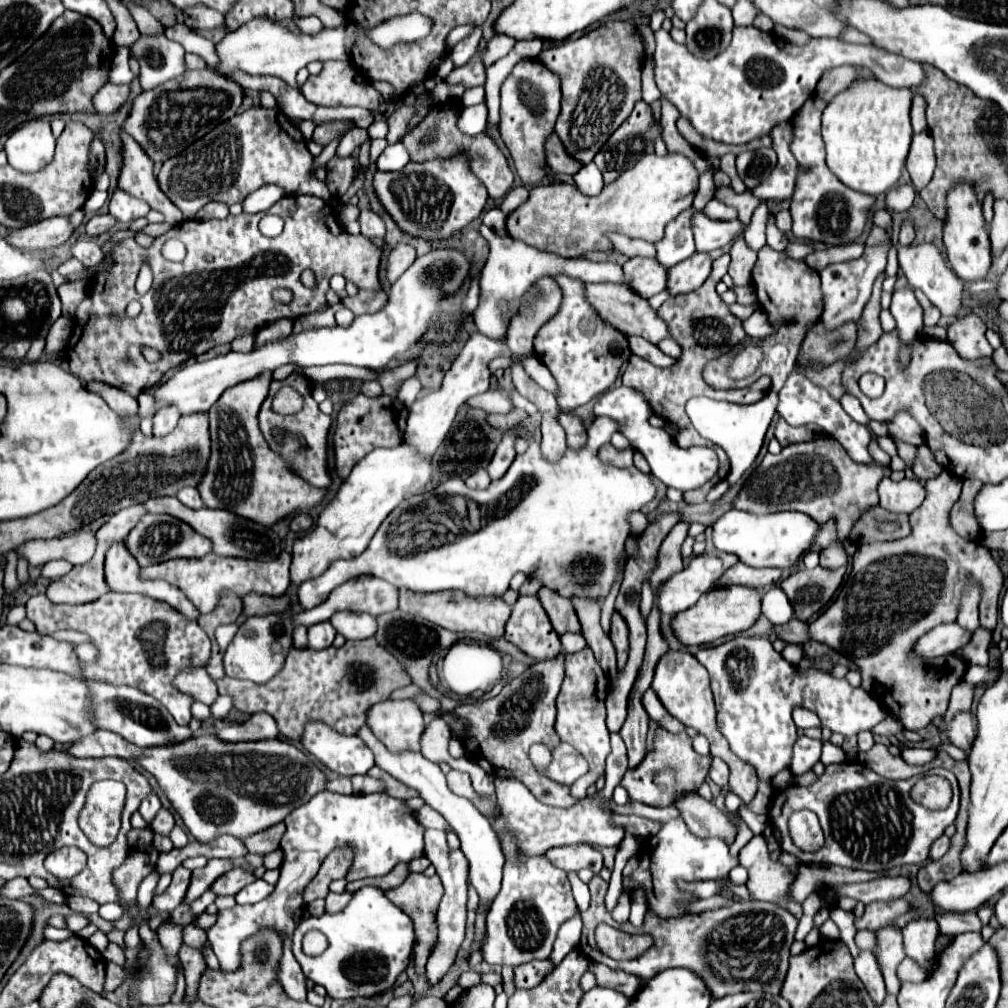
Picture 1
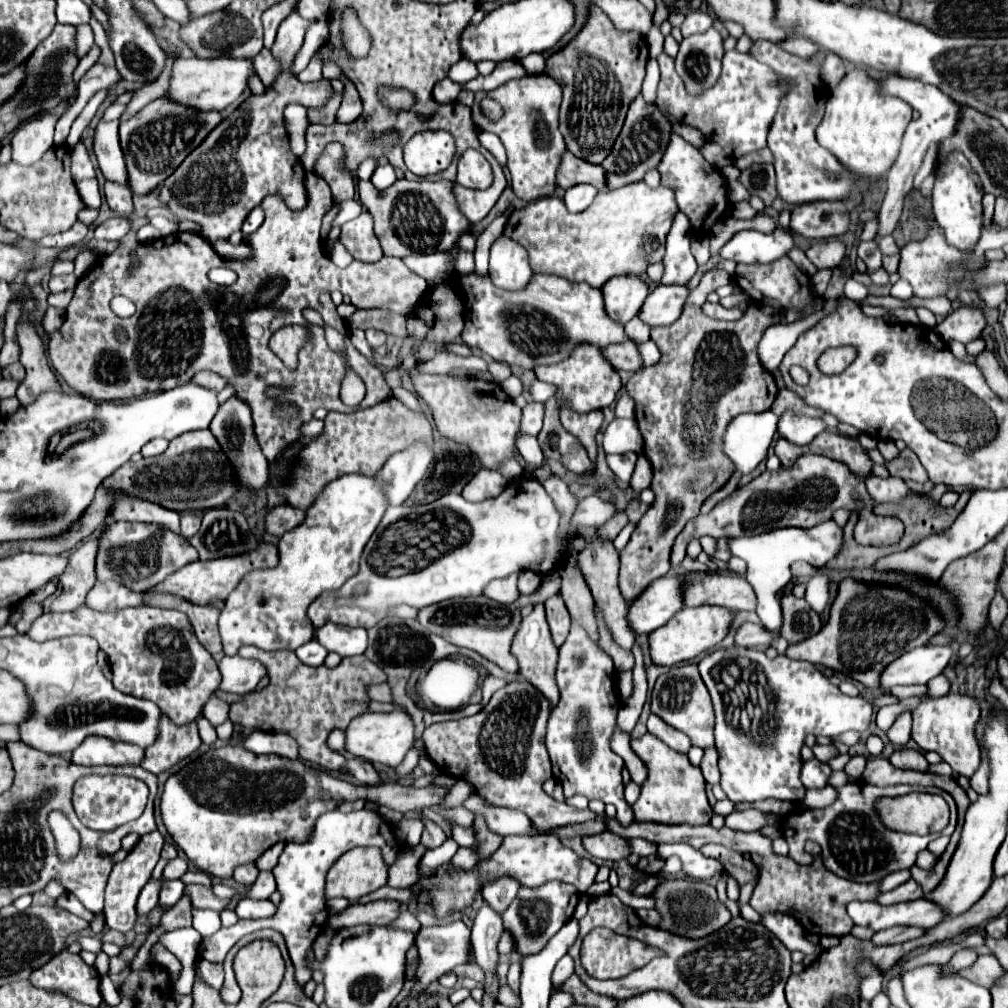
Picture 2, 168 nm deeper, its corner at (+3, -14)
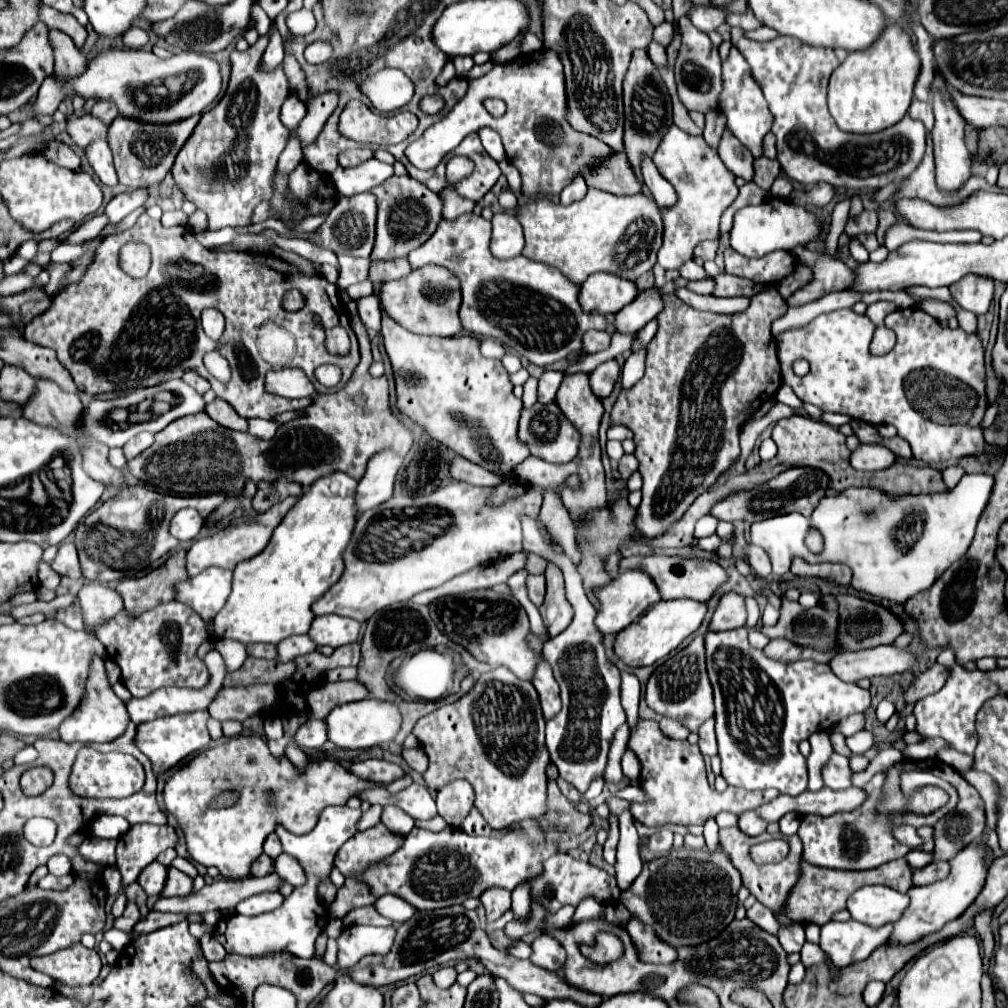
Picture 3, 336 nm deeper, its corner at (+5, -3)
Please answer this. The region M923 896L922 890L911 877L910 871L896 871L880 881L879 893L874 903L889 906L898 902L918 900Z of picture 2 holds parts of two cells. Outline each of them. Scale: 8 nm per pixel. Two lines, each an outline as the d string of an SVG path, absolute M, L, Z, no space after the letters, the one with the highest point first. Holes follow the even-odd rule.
M896 871L887 875L879 883L879 893L887 892L893 888L900 886L911 878L910 871Z
M911 877L907 882L900 884L900 886L897 886L892 890L878 893L874 899L874 903L881 904L882 906L889 906L898 904L898 902L918 900L918 898L923 896L923 892L918 886L918 883Z

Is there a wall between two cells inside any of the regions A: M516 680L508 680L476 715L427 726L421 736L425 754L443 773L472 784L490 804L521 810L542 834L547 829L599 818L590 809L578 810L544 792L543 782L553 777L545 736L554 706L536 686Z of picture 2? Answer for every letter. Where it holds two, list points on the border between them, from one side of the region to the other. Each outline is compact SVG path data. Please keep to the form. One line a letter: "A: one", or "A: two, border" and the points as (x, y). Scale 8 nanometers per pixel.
A: one

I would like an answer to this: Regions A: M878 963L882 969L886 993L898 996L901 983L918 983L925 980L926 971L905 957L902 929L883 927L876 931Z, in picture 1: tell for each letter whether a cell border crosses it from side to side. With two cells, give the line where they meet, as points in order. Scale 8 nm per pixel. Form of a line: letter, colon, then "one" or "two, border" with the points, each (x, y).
A: two, border (906, 957), (895, 968), (895, 975), (902, 982)

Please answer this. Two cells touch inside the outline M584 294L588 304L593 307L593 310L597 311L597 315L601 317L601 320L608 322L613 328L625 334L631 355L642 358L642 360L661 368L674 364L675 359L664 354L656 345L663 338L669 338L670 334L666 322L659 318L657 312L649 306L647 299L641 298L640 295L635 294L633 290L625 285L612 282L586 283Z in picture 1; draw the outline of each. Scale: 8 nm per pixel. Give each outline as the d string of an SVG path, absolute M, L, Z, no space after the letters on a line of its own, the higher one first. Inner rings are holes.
M612 282L586 283L584 294L588 304L597 311L601 320L608 322L613 328L625 334L625 337L638 336L649 340L652 344L657 344L663 338L670 337L666 322L659 318L657 312L649 306L647 299L641 298L625 285Z
M632 335L627 336L627 339L631 355L642 358L642 360L661 368L669 367L674 364L675 359L664 354L656 344L652 344L649 340Z

